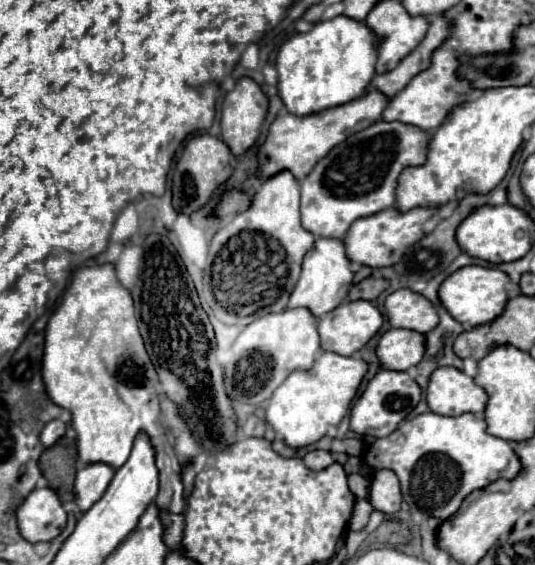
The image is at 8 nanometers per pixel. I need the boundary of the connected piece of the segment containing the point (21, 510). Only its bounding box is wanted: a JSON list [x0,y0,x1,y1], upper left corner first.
[16,488,66,544]

